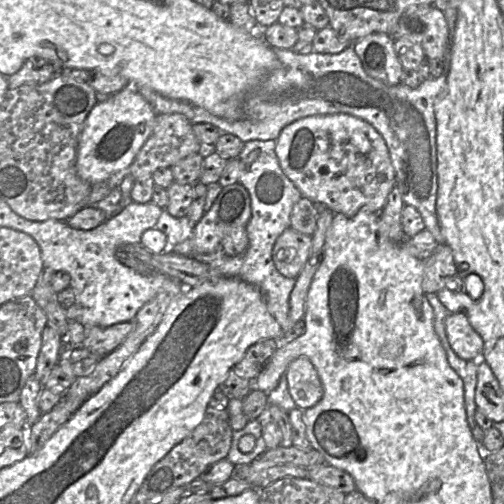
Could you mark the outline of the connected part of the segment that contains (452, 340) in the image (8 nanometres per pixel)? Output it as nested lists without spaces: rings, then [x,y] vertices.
[[[451,313],[445,319],[448,342],[463,360],[482,360],[483,340],[463,313]]]

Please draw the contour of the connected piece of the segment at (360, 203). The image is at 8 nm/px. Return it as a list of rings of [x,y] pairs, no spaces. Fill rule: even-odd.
[[[340,113],[331,115],[308,116],[287,125],[282,129],[279,137],[276,140],[275,153],[282,171],[298,188],[302,197],[308,198],[317,206],[328,208],[334,214],[340,213],[346,217],[351,218],[355,216],[360,210],[371,213],[379,213],[385,206],[388,195],[395,186],[395,173],[390,161],[388,148],[383,137],[368,122],[348,114]]]

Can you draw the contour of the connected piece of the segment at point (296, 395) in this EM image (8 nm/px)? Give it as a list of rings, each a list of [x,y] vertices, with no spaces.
[[[306,358],[289,363],[285,371],[287,387],[297,408],[306,410],[315,406],[323,396],[323,387],[316,369]]]

